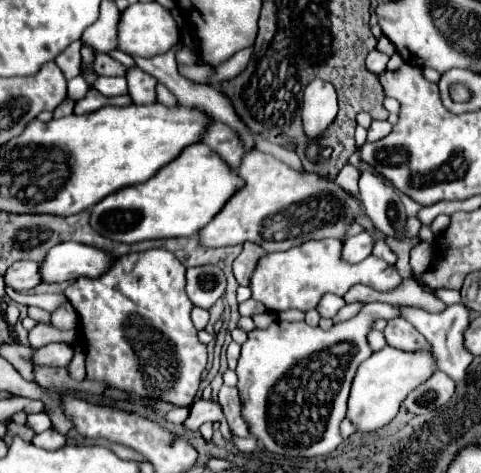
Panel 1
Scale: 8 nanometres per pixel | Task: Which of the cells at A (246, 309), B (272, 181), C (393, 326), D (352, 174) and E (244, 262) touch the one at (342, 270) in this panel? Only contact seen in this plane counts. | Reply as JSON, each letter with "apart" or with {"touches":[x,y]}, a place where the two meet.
{"A":{"touches":[259,302]},"B":{"touches":[303,243]},"C":"apart","D":"apart","E":{"touches":[255,268]}}

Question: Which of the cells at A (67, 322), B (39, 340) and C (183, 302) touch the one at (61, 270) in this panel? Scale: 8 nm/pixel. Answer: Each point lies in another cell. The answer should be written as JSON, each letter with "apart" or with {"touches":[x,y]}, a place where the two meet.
{"A":"apart","B":"apart","C":{"touches":[96,276]}}

